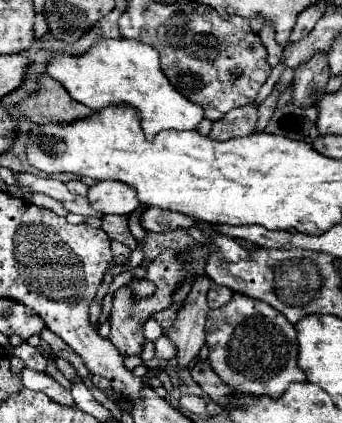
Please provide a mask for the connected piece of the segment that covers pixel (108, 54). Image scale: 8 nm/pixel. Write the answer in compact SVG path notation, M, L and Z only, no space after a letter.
M109 39L99 41L79 57L63 53L55 55L47 65L47 73L59 81L75 101L91 107L93 111L109 105L129 105L137 109L147 139L153 139L163 129L197 129L205 117L201 105L191 103L179 91L175 91L173 85L169 85L169 79L161 73L157 49L141 45L139 41Z

